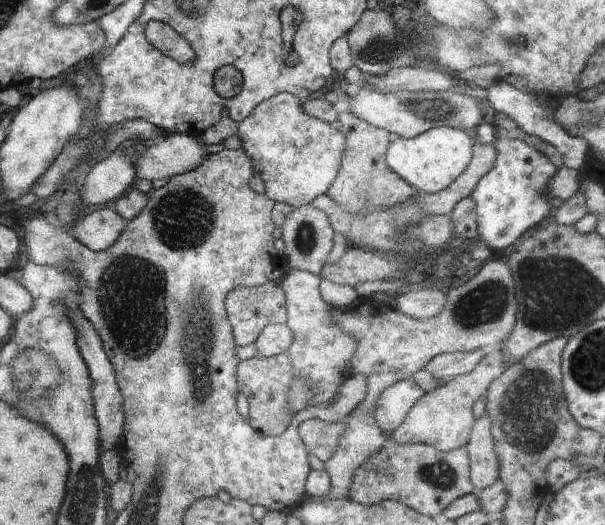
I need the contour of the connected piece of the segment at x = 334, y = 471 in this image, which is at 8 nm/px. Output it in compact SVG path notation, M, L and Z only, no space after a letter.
M397 371L396 373L379 373L371 375L367 378L367 395L363 402L357 404L356 408L350 413L349 418L345 420L346 430L343 436L340 437L339 448L331 456L331 460L324 461L324 469L330 476L331 488L326 498L321 497L317 500L335 500L345 498L352 485L352 478L356 468L361 466L362 463L367 462L371 456L375 455L379 449L383 448L386 436L379 428L377 421L374 419L373 413L376 405L376 398L390 387L392 384L398 383L403 379L409 379L407 376Z

